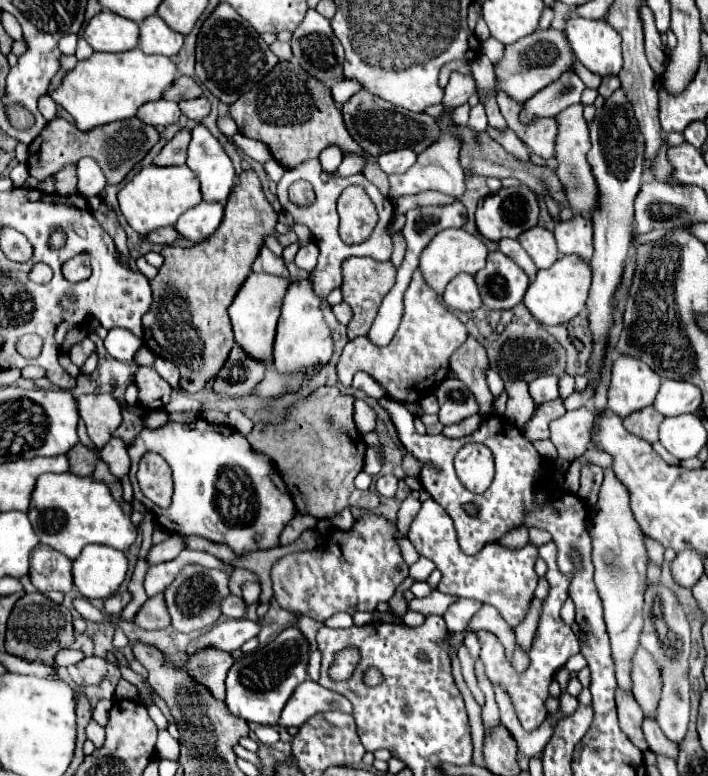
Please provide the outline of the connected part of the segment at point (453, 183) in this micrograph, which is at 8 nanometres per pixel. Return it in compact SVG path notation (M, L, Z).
M442 116L438 122L440 122L440 128L442 128L442 136L432 146L428 146L428 150L424 150L418 156L416 164L410 170L406 170L404 174L390 176L390 198L398 198L398 196L404 196L404 194L418 194L418 192L424 192L424 190L440 190L444 194L460 198L466 192L464 170L458 164L460 144L454 136L454 122L448 116Z

